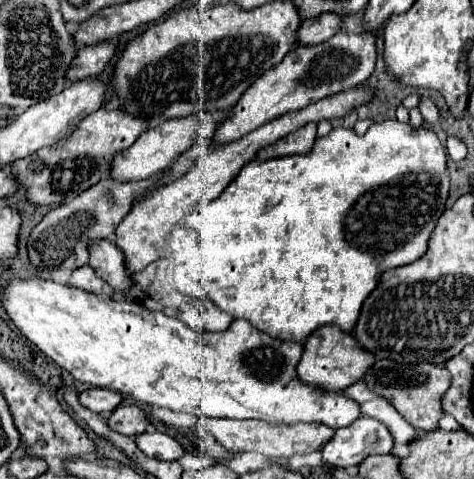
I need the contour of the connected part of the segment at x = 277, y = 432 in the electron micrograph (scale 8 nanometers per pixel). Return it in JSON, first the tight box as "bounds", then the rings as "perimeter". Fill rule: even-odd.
{"bounds":[195,418,333,458],"perimeter":[[[201,418],[195,426],[197,436],[203,436],[203,432],[209,432],[217,438],[217,442],[223,444],[227,452],[259,452],[269,458],[281,458],[281,456],[293,456],[293,454],[311,454],[315,450],[321,450],[331,438],[333,430],[323,424],[267,424],[263,420],[221,420],[221,418]]]}

